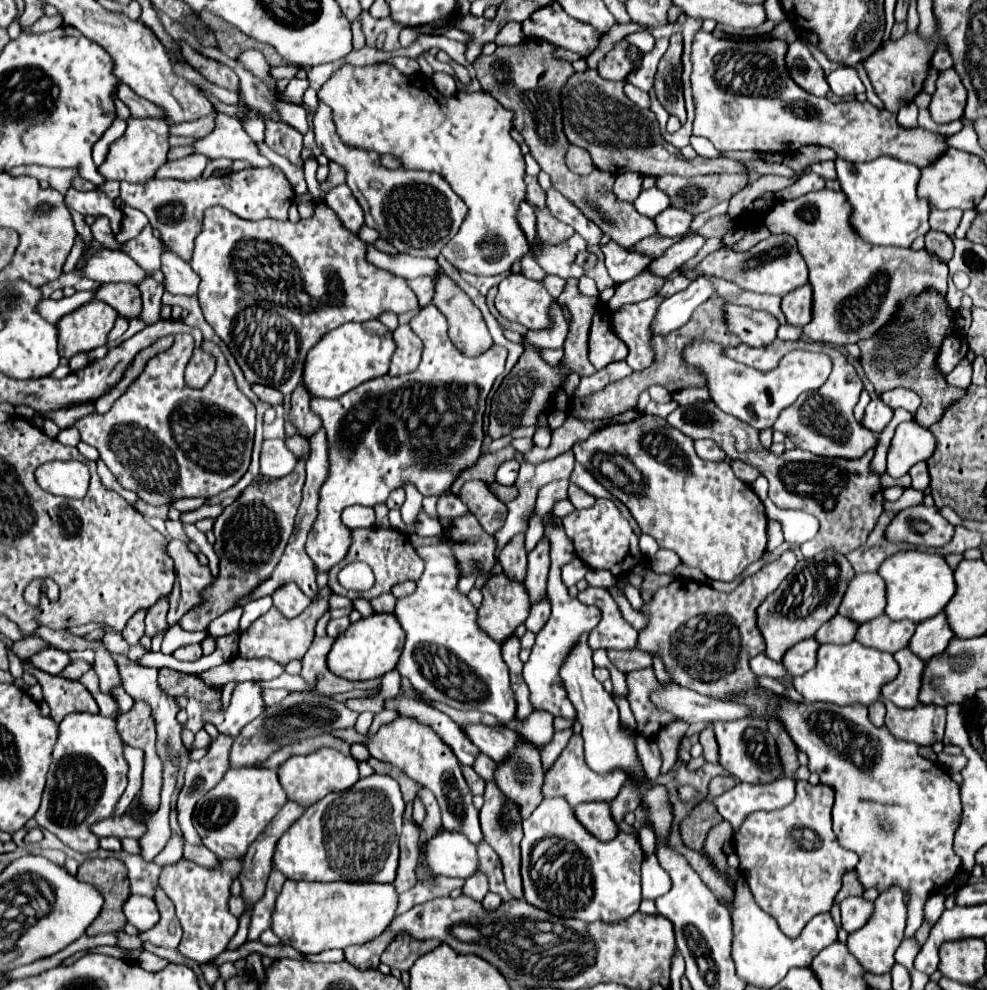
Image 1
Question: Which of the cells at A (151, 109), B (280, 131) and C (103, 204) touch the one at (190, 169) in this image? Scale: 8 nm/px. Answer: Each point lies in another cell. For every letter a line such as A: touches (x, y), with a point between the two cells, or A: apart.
A: apart
B: apart
C: apart

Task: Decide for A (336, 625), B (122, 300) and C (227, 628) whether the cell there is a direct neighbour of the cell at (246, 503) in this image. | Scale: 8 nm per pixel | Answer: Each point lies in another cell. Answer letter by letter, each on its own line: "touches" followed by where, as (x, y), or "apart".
A: apart
B: apart
C: touches (219, 615)

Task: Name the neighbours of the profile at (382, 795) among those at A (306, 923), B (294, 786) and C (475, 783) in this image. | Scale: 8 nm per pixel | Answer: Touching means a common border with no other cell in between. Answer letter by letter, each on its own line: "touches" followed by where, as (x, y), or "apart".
A: touches (339, 880)
B: touches (333, 792)
C: apart

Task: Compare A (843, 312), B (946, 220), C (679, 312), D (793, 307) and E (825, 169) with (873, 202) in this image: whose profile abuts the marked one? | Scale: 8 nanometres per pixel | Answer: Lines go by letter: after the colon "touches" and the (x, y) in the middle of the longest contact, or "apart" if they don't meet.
A: touches (859, 234)
B: touches (928, 219)
C: apart
D: apart
E: touches (835, 170)

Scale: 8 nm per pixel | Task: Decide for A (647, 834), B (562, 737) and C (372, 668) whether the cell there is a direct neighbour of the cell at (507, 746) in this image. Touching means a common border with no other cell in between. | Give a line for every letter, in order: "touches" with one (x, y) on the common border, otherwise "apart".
A: apart
B: apart
C: apart

